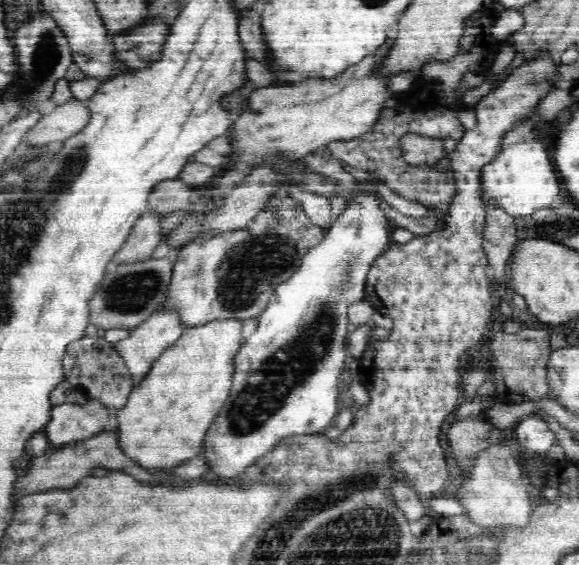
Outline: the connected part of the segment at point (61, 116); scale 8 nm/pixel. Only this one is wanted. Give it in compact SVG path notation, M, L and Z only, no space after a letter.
M72 98L62 105L57 105L53 112L41 113L41 120L27 130L21 144L29 147L57 145L58 142L81 132L86 124L89 124L87 102Z

